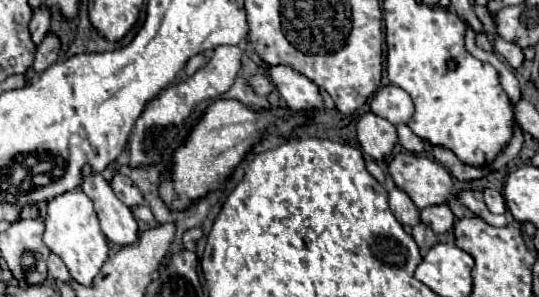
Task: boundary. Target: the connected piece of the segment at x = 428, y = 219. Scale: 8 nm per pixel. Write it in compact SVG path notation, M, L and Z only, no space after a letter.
M436 204L420 210L420 220L428 224L436 234L444 234L454 226L454 214L446 204Z

